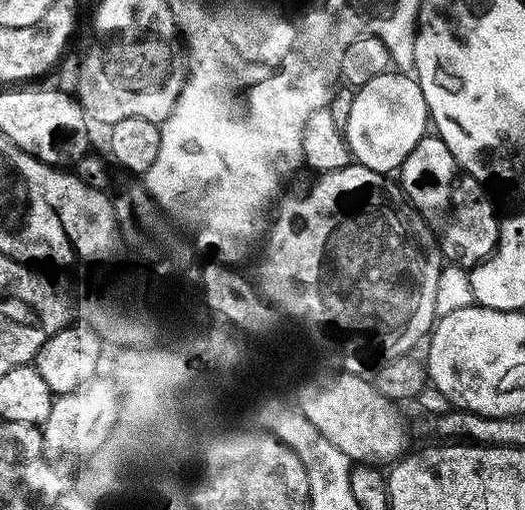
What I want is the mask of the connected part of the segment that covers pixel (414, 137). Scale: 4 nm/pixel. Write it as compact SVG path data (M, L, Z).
M396 70L379 74L379 78L371 78L362 88L356 89L351 102L351 114L347 118L347 126L343 129L345 141L349 143L350 157L356 163L367 166L367 170L375 170L382 174L393 174L401 164L419 146L421 139L427 135L430 127L429 107L423 98L423 90L417 85L412 75Z

